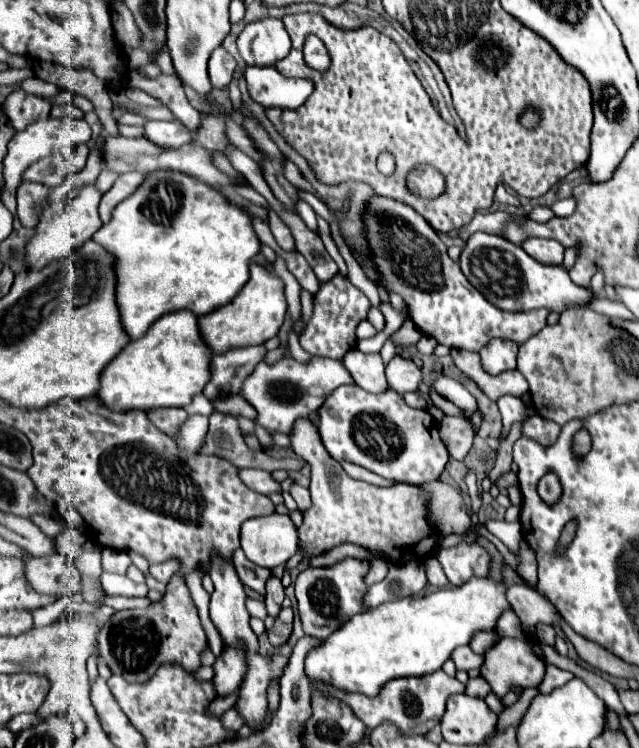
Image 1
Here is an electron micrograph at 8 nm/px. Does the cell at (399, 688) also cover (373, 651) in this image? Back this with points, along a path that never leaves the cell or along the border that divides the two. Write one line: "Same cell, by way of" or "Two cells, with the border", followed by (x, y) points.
Two cells, with the border (330, 684), (335, 688), (373, 697), (379, 693), (379, 690), (387, 682), (395, 678), (426, 676), (431, 672), (441, 669)

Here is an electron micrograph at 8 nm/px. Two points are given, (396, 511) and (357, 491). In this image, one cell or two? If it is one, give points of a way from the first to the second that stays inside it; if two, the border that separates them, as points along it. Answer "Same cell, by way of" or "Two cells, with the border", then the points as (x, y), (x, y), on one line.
Same cell, by way of (400, 506)

